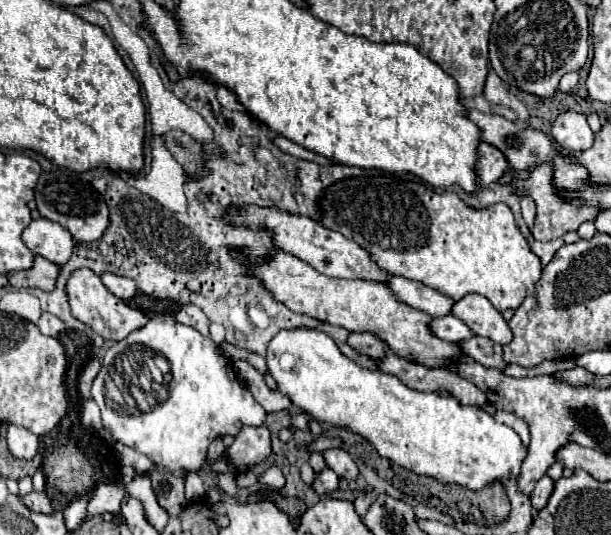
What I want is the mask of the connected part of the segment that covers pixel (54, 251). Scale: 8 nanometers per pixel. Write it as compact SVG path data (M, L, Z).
M38 218L38 220L32 220L32 224L24 230L24 236L22 236L24 244L38 256L44 256L46 260L62 266L70 260L72 256L72 250L76 246L72 234L48 220L48 218Z

